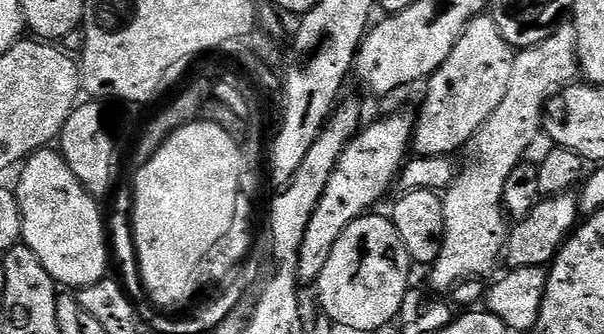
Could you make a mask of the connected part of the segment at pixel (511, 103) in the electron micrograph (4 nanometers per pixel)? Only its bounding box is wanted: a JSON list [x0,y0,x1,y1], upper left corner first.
[430,22,579,292]

